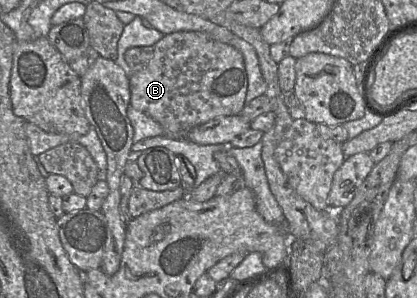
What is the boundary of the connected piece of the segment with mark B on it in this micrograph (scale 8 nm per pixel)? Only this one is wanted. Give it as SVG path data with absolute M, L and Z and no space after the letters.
M178 31L166 34L153 45L129 48L124 57L131 68L130 105L158 122L164 129L164 136L180 137L195 126L216 117L238 115L245 105L248 80L242 53L203 32Z

